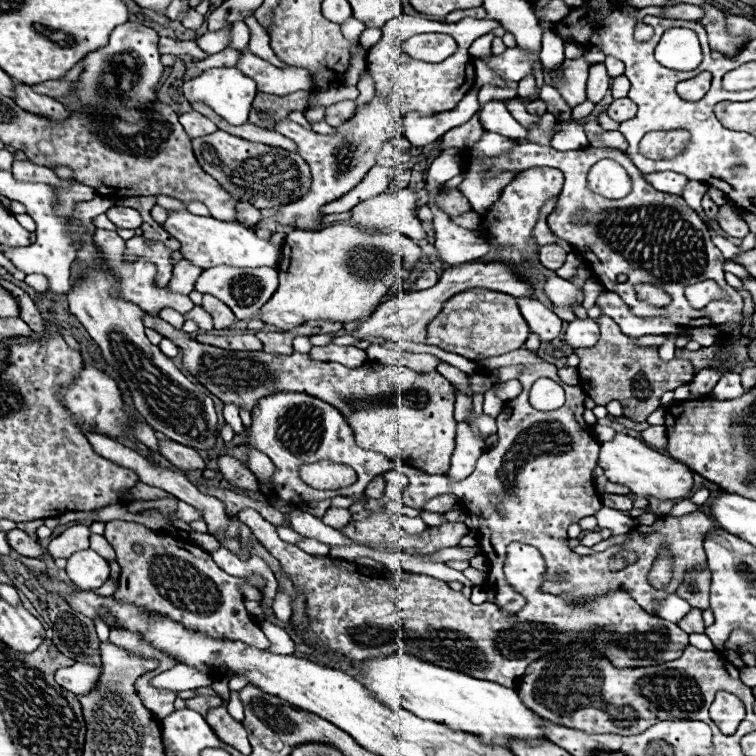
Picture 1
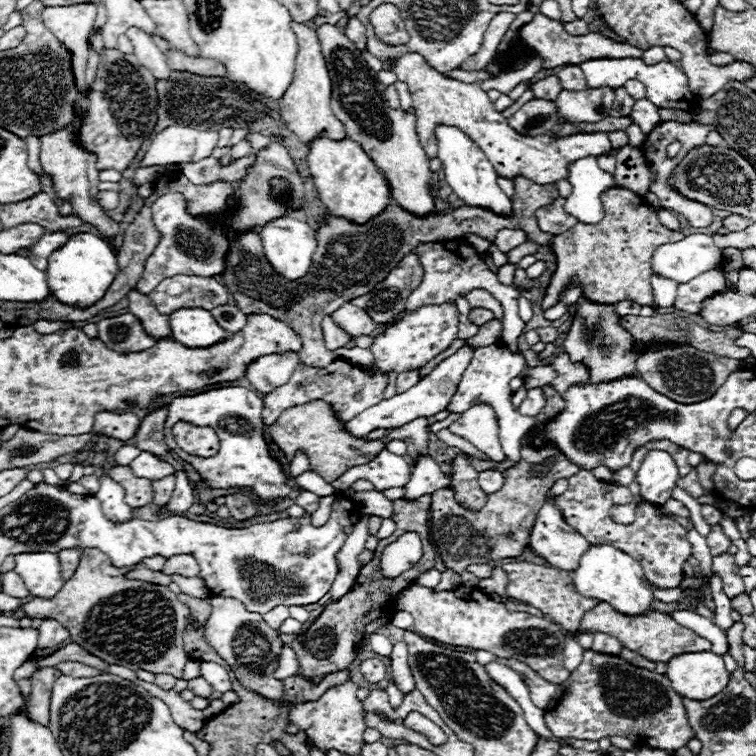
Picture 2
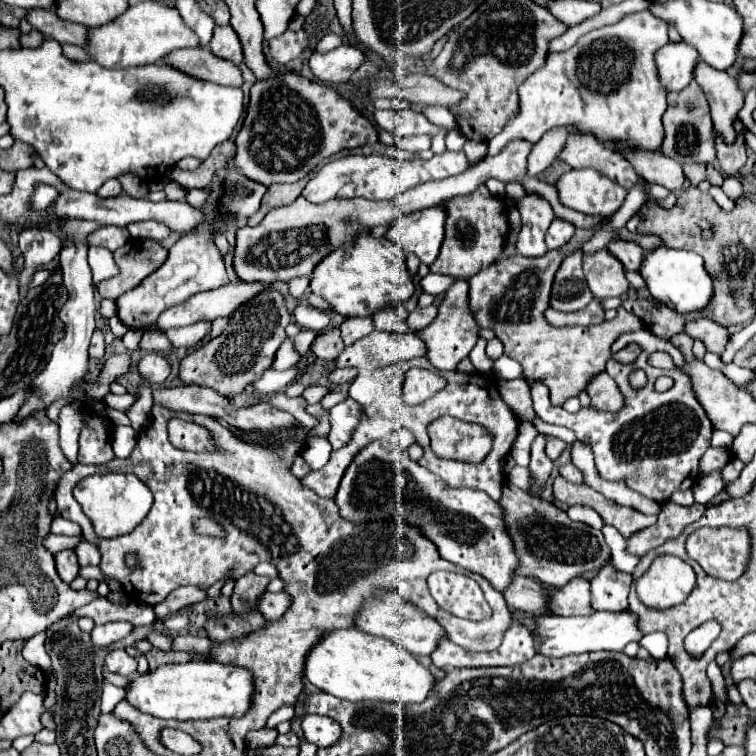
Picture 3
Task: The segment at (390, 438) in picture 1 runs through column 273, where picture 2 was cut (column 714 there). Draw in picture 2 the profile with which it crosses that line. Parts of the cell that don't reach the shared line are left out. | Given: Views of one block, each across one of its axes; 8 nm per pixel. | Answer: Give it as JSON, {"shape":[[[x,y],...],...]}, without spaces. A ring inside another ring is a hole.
{"shape":[[[694,346],[650,352],[650,354],[640,356],[640,360],[638,360],[638,372],[642,374],[642,380],[652,390],[656,390],[680,404],[694,404],[694,402],[708,400],[726,382],[726,378],[732,372],[738,372],[740,368],[742,368],[740,362],[734,358],[716,356],[716,354],[698,350]]]}

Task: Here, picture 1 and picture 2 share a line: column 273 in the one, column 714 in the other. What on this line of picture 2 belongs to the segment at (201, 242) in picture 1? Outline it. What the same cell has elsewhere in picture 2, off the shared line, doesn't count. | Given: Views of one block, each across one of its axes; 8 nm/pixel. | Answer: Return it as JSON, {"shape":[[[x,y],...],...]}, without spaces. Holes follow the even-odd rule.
{"shape":[[[690,234],[680,242],[664,244],[654,252],[654,272],[684,284],[702,272],[716,268],[720,262],[720,248],[710,234]]]}

